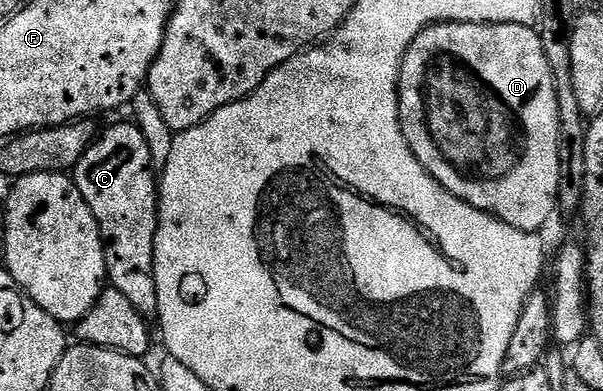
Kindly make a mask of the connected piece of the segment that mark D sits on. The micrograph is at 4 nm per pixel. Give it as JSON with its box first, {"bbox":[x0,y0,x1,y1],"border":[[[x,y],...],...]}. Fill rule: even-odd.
{"bbox":[398,23,560,232],"border":[[[437,23],[428,26],[414,40],[402,62],[402,72],[398,78],[398,104],[400,105],[400,125],[416,161],[448,189],[460,201],[472,205],[500,221],[512,225],[512,229],[541,232],[545,222],[557,205],[557,189],[560,185],[560,149],[558,148],[558,113],[556,85],[553,83],[552,69],[545,56],[544,45],[539,32],[533,26],[524,24],[470,24]]]}

